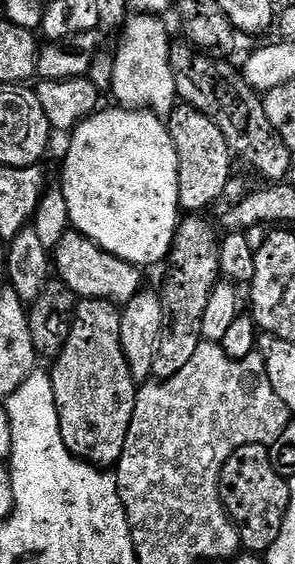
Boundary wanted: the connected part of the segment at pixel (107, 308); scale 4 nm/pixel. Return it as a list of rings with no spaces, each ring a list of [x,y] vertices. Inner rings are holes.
[[[80,299],[76,304],[76,314],[72,316],[72,329],[66,349],[50,367],[62,441],[66,441],[66,449],[70,449],[74,458],[101,469],[115,468],[120,462],[138,390],[138,384],[133,379],[130,365],[126,361],[126,353],[122,349],[120,313],[121,308],[117,304],[107,303],[105,299]]]

